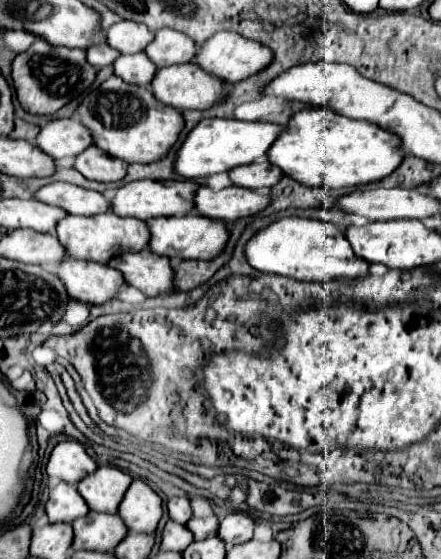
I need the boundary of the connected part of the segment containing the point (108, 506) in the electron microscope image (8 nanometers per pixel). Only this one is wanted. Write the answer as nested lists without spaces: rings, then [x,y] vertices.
[[[103,465],[79,483],[79,493],[91,511],[117,513],[133,477],[117,467]]]

